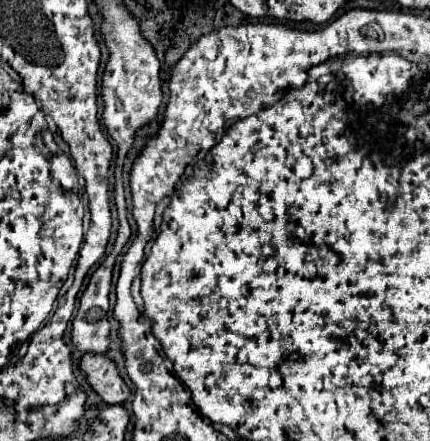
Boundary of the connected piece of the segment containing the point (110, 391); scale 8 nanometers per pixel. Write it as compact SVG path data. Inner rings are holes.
M84 354L80 360L80 370L88 386L106 404L122 404L130 396L130 388L118 376L114 362L104 354Z

